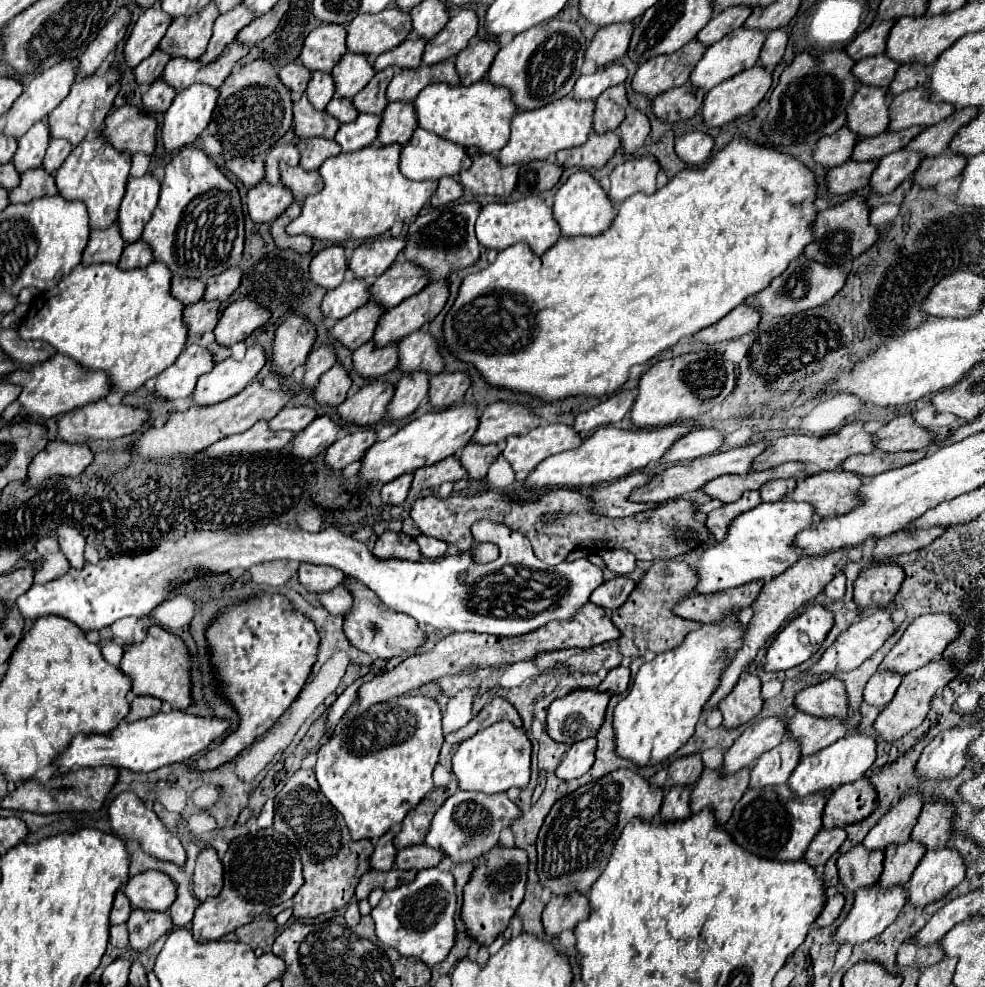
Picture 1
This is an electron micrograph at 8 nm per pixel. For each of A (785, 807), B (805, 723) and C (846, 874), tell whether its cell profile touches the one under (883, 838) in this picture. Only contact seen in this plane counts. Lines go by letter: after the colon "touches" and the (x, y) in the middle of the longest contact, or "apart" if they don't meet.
A: apart
B: apart
C: touches (870, 848)

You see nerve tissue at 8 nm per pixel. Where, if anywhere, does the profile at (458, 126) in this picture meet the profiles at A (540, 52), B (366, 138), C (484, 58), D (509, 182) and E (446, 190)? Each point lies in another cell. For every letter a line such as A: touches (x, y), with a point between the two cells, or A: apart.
A: touches (506, 88)
B: apart
C: touches (473, 82)
D: touches (480, 151)
E: apart

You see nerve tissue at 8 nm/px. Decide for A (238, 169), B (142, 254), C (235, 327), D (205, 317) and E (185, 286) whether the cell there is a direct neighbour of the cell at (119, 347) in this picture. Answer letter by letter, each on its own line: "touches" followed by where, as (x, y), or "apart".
A: apart
B: touches (132, 269)
C: apart
D: touches (184, 323)
E: touches (172, 295)

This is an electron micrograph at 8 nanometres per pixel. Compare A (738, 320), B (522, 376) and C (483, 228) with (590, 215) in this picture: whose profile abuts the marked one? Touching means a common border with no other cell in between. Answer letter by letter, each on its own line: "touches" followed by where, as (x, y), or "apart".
A: apart
B: touches (591, 235)
C: touches (555, 220)

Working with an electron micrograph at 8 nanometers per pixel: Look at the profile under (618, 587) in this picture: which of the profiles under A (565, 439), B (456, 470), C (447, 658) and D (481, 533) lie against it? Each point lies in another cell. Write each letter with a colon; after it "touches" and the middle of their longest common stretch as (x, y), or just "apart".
A: apart
B: apart
C: touches (599, 606)
D: touches (594, 589)

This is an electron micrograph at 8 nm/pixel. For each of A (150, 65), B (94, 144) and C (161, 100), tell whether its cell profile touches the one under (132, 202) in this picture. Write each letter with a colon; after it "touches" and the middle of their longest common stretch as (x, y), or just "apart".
A: apart
B: touches (122, 199)
C: apart

